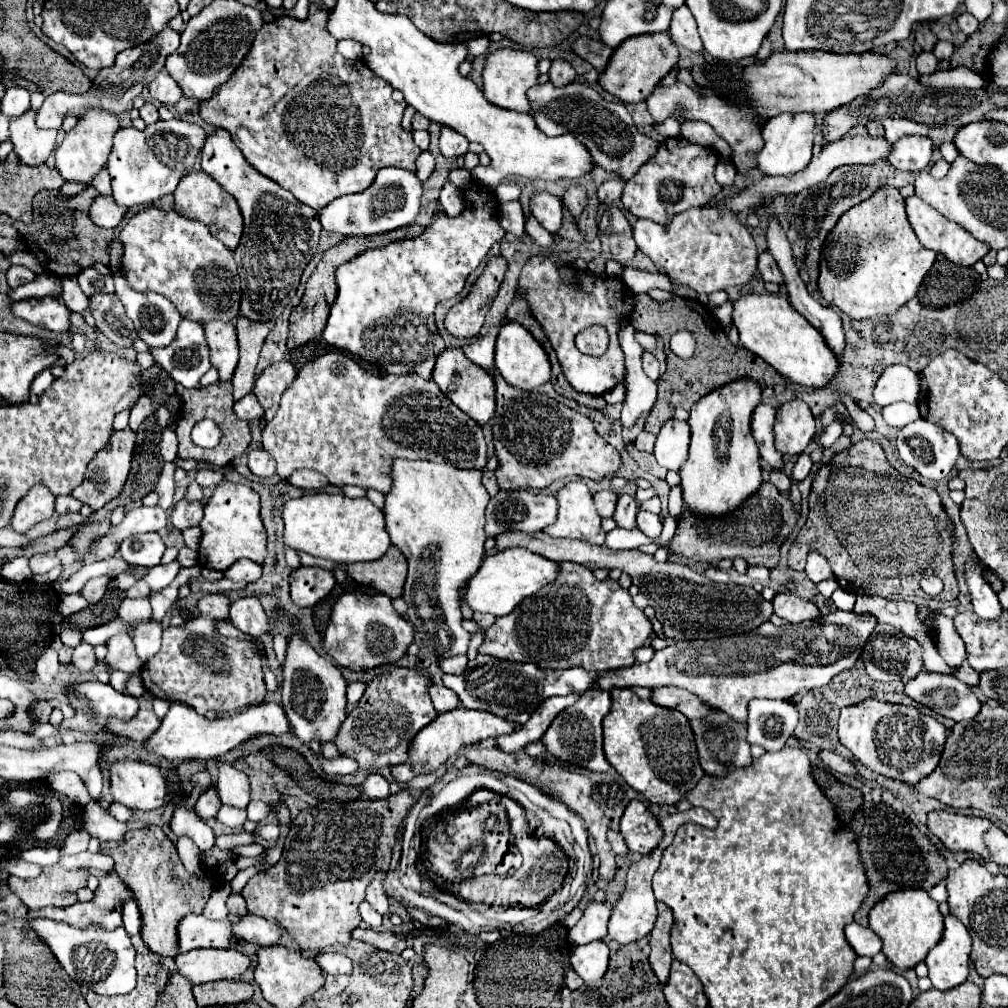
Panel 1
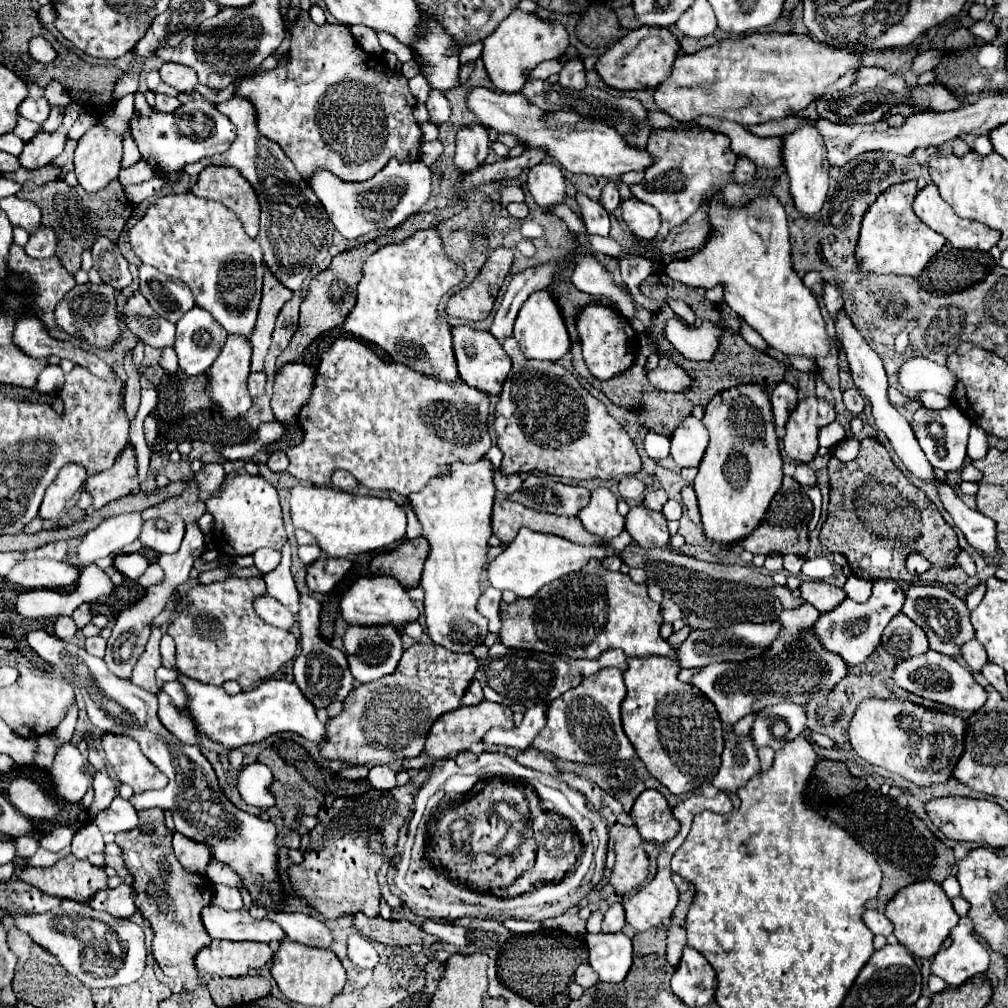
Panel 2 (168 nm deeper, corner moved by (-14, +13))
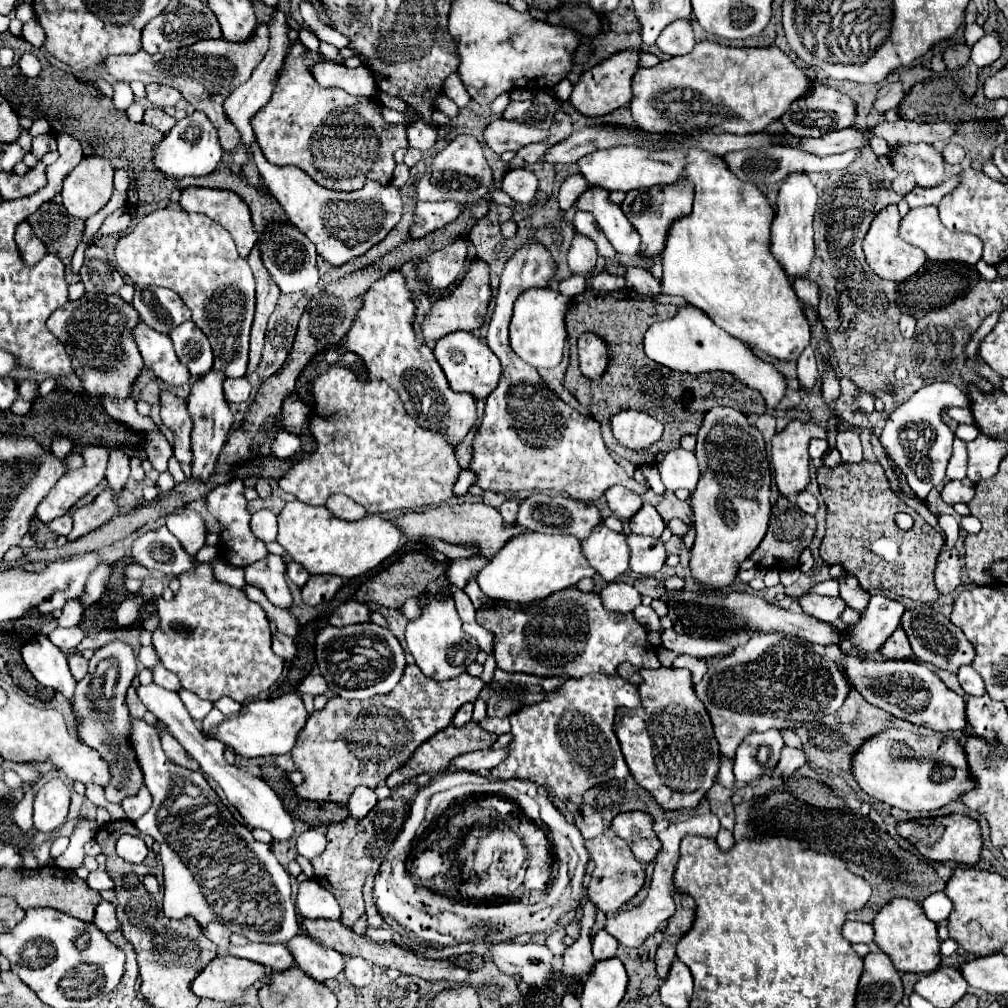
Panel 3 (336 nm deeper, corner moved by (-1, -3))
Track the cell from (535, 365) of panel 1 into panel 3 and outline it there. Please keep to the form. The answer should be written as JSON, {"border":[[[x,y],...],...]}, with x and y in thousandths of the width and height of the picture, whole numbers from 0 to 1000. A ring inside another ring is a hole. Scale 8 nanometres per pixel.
{"border":[[[526,286],[510,300],[510,312],[506,319],[506,343],[508,347],[530,365],[550,365],[560,351],[560,312],[565,296],[546,286]]]}

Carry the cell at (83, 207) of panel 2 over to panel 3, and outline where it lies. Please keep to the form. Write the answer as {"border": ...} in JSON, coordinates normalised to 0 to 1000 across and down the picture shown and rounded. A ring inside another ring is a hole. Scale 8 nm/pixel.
{"border":[[[44,200],[34,212],[26,216],[34,232],[46,242],[48,250],[56,252],[65,264],[65,280],[71,282],[69,260],[75,244],[83,234],[83,218],[77,218],[65,210],[62,202]]]}

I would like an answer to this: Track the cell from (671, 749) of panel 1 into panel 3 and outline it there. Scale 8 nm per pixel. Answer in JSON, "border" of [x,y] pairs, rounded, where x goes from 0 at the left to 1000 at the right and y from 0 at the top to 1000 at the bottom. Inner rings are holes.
{"border":[[[653,663],[653,665],[635,665],[637,679],[633,681],[635,687],[635,700],[633,702],[613,702],[609,714],[609,726],[615,734],[617,748],[625,762],[629,774],[641,782],[651,796],[659,804],[673,804],[673,802],[690,802],[698,788],[706,782],[712,768],[714,758],[714,744],[712,736],[706,726],[704,710],[698,698],[692,694],[688,687],[688,679],[685,675],[683,665],[673,663]]]}

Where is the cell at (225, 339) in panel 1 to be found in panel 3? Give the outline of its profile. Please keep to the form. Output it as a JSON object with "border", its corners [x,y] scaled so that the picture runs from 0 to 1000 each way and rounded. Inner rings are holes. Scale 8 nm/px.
{"border":[[[210,367],[204,373],[198,373],[190,381],[188,393],[185,397],[188,415],[192,419],[192,425],[190,425],[190,448],[192,448],[190,474],[192,476],[206,476],[212,470],[212,462],[216,458],[218,446],[220,446],[220,442],[230,427],[230,421],[232,421],[232,411],[228,409],[228,403],[222,395],[222,385],[220,385],[222,375],[224,375],[222,369],[214,369],[214,367]]]}

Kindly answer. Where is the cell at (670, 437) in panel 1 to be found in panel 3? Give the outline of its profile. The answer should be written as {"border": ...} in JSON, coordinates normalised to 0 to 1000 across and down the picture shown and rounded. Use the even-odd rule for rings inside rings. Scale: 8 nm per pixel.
{"border":[[[671,444],[659,450],[659,454],[653,458],[653,466],[657,472],[657,478],[663,486],[688,486],[694,466],[688,448],[683,448],[679,444]]]}

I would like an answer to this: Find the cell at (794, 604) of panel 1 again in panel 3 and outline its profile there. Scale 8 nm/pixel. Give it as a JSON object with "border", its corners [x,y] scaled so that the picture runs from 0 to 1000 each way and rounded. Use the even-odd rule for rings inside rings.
{"border":[[[798,589],[792,599],[796,601],[796,607],[819,617],[819,619],[827,619],[833,613],[833,607],[839,603],[839,597],[835,593],[821,593],[821,591],[813,591],[813,589]]]}

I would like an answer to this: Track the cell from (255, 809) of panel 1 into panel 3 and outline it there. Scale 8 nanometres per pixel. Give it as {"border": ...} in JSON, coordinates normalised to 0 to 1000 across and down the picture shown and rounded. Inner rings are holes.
{"border":[[[306,821],[304,825],[300,825],[300,827],[296,829],[294,841],[296,841],[296,845],[298,845],[302,851],[310,853],[312,849],[315,849],[315,847],[323,841],[323,831],[321,831],[321,825],[312,823],[312,821]]]}

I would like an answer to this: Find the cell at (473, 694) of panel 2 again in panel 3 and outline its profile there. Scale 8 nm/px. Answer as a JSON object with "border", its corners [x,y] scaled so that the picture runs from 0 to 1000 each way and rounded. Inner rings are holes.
{"border":[[[460,698],[458,702],[454,702],[448,718],[450,718],[450,720],[460,720],[460,718],[464,718],[464,716],[468,714],[468,702],[470,702],[470,698]]]}

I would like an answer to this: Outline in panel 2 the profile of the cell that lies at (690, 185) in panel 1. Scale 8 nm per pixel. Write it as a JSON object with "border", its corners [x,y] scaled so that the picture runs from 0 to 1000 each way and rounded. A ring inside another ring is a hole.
{"border":[[[656,129],[644,135],[642,149],[650,157],[650,163],[640,169],[640,177],[634,183],[628,183],[626,192],[648,204],[656,214],[654,234],[662,234],[662,230],[674,222],[678,222],[686,212],[689,212],[701,196],[713,185],[719,185],[725,179],[727,165],[731,155],[723,147],[723,139],[719,133],[703,131],[703,129]]]}

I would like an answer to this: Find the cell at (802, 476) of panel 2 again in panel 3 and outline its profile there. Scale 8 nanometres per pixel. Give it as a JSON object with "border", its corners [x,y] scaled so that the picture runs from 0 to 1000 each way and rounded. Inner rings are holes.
{"border":[[[792,488],[790,490],[790,502],[792,504],[796,504],[800,510],[810,510],[810,506],[812,506],[812,498],[810,498],[810,494],[804,490],[804,488]]]}

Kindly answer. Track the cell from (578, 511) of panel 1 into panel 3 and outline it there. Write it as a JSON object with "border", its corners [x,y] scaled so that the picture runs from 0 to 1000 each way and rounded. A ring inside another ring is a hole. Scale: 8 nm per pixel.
{"border":[[[597,518],[589,522],[581,536],[575,538],[575,544],[585,562],[601,577],[607,577],[611,571],[623,565],[625,546],[621,540],[621,532],[603,526]]]}

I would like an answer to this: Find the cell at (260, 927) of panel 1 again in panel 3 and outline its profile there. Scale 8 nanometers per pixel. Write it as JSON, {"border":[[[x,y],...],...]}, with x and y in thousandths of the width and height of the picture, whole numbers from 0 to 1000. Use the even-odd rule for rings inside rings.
{"border":[[[294,927],[282,938],[288,942],[292,956],[315,974],[333,970],[333,966],[341,960],[337,944],[323,940],[306,927]]]}

